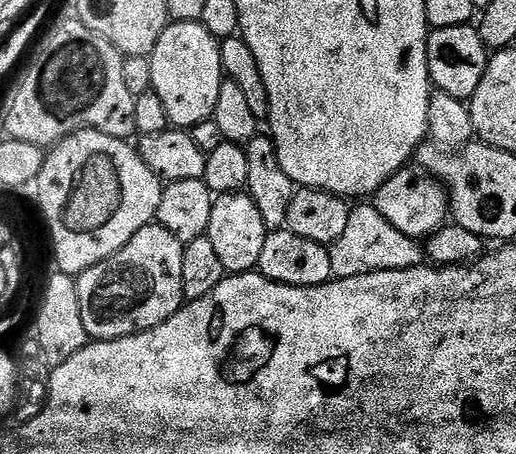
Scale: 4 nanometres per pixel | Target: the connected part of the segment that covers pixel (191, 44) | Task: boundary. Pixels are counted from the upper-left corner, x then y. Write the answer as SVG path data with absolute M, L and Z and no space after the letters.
M171 21L167 30L157 39L157 47L151 52L153 83L151 88L165 106L168 122L176 129L190 131L197 123L205 123L214 118L217 111L217 99L221 95L221 83L225 80L221 63L221 41L204 27L202 21Z

